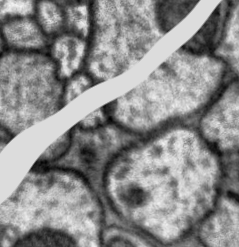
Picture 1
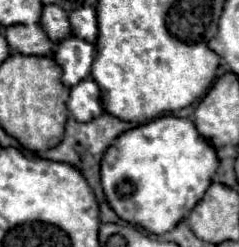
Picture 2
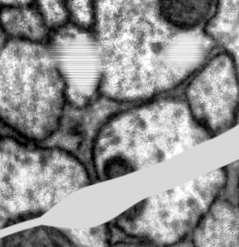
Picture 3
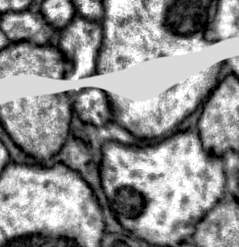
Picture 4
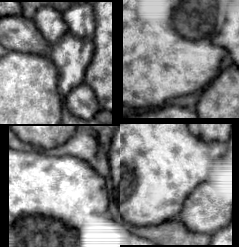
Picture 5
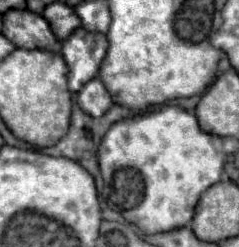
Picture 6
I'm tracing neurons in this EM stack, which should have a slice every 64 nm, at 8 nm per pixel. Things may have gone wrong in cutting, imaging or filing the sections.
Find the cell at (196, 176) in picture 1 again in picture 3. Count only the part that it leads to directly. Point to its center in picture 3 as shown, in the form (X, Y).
(147, 157)

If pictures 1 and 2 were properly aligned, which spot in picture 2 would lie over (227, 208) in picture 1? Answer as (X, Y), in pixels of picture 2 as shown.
(217, 196)

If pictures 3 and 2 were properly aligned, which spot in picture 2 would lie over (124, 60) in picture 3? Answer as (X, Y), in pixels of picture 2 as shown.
(129, 74)

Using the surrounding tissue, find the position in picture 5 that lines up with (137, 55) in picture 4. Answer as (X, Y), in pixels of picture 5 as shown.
(139, 61)

